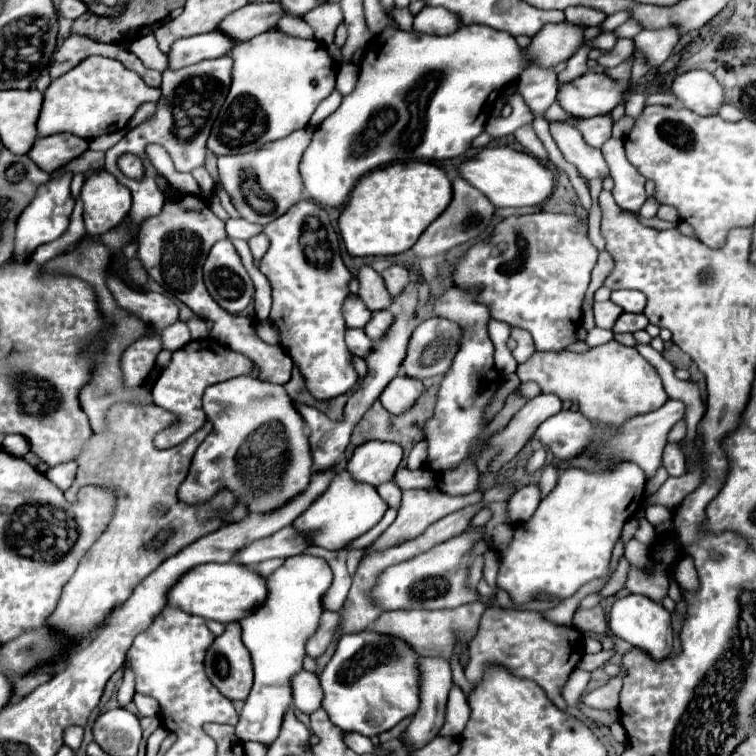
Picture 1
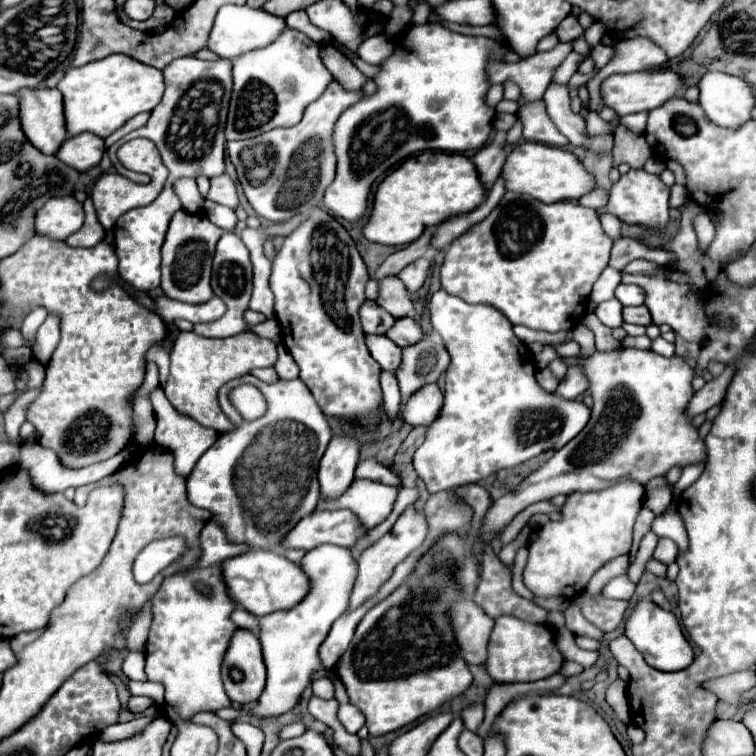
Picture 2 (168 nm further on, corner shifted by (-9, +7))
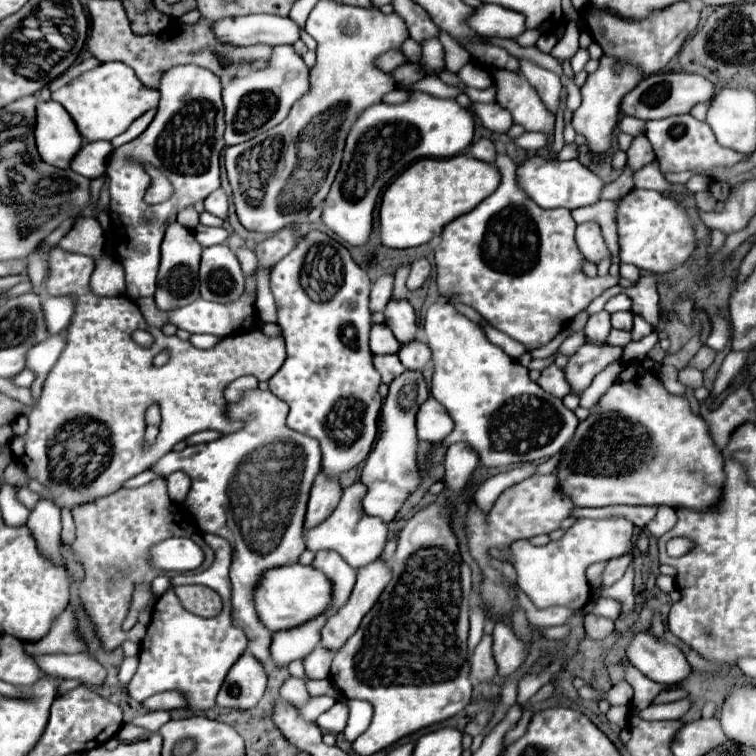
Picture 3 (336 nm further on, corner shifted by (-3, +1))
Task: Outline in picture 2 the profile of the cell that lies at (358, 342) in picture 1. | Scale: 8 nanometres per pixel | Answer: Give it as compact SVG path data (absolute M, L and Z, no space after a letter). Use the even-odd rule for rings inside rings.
M367 335L367 347L371 357L385 371L395 371L401 365L401 349L385 335Z

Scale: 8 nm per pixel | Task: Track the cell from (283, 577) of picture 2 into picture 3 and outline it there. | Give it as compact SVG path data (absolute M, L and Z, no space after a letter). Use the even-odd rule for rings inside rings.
M299 563L265 571L261 575L257 587L253 589L253 605L255 605L257 617L261 619L261 623L265 627L269 627L271 633L297 627L297 625L305 623L307 619L317 617L321 611L325 611L329 601L331 601L329 579L321 571L313 569L311 565L305 567Z

